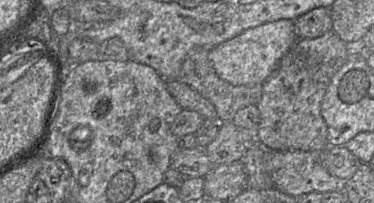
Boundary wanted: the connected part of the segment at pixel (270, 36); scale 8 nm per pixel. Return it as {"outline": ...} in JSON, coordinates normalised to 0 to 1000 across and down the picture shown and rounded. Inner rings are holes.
{"outline":[[[754,94],[660,143],[636,177],[564,236],[556,281],[594,394],[626,424],[676,424],[703,414],[714,394],[794,197],[786,103]]]}

